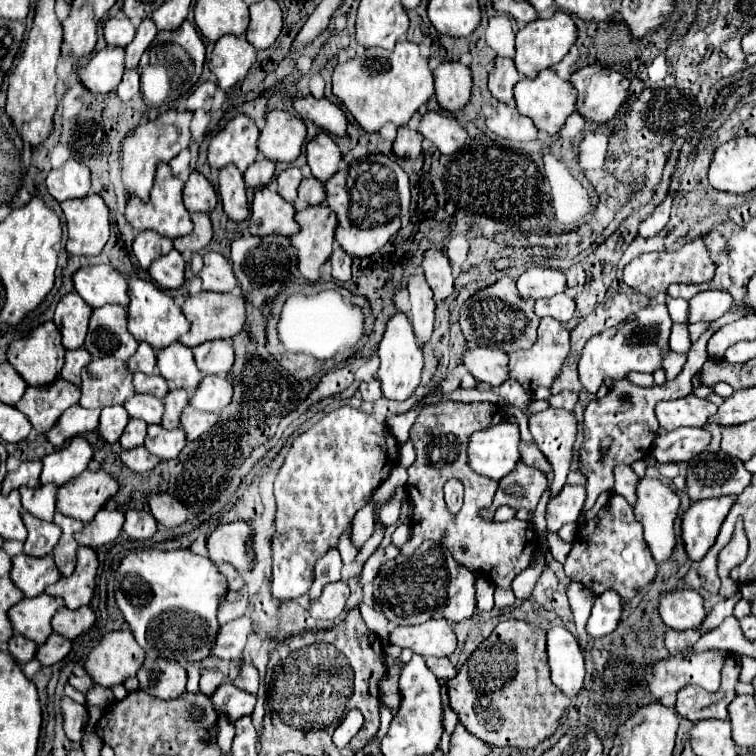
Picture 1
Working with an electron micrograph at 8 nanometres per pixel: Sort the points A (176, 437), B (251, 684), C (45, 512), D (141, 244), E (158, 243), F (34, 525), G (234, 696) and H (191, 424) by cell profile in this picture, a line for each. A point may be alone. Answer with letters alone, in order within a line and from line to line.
A
B
C
D E
F
G
H

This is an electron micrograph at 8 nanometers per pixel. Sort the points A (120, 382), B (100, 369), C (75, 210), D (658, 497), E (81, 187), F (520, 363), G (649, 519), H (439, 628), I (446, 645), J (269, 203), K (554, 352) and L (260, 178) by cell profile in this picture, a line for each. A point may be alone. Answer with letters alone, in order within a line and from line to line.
A B
C
D G
E
F K
H I
J
L

